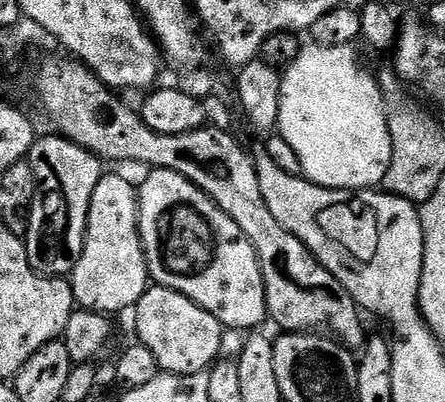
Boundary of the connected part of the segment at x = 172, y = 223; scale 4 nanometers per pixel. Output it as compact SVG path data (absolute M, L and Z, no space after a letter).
M151 169L138 191L138 231L142 233L142 247L146 270L157 285L188 296L200 308L212 312L223 327L243 332L253 331L267 321L266 293L260 264L248 236L196 184L171 170Z

